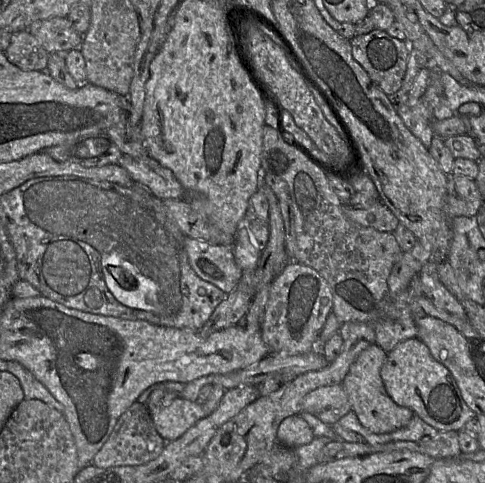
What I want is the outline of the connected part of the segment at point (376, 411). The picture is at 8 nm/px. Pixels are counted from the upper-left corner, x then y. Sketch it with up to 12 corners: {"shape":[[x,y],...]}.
{"shape":[[387,352],[359,354],[341,383],[351,411],[375,434],[398,430],[414,416],[385,390]]}

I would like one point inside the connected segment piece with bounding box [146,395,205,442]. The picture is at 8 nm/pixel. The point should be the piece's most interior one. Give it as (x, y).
(173, 418)

